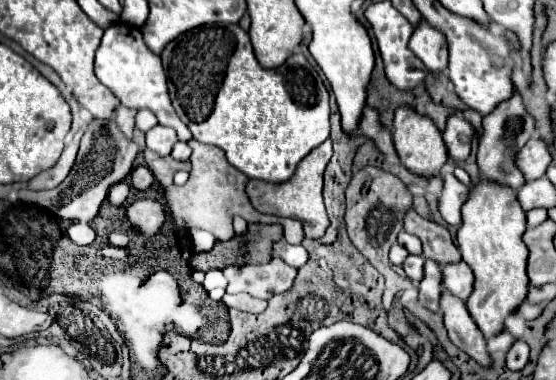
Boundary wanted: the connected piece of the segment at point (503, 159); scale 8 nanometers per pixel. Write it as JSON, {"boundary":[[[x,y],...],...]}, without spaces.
{"boundary":[[[517,88],[513,90],[511,98],[499,102],[497,108],[483,118],[483,134],[479,138],[477,164],[479,164],[481,174],[487,180],[497,182],[501,186],[509,186],[513,190],[519,190],[519,186],[523,186],[525,178],[521,176],[521,170],[515,166],[515,150],[521,150],[525,146],[525,142],[529,140],[533,132],[533,126],[535,126],[535,120],[525,110]]]}

